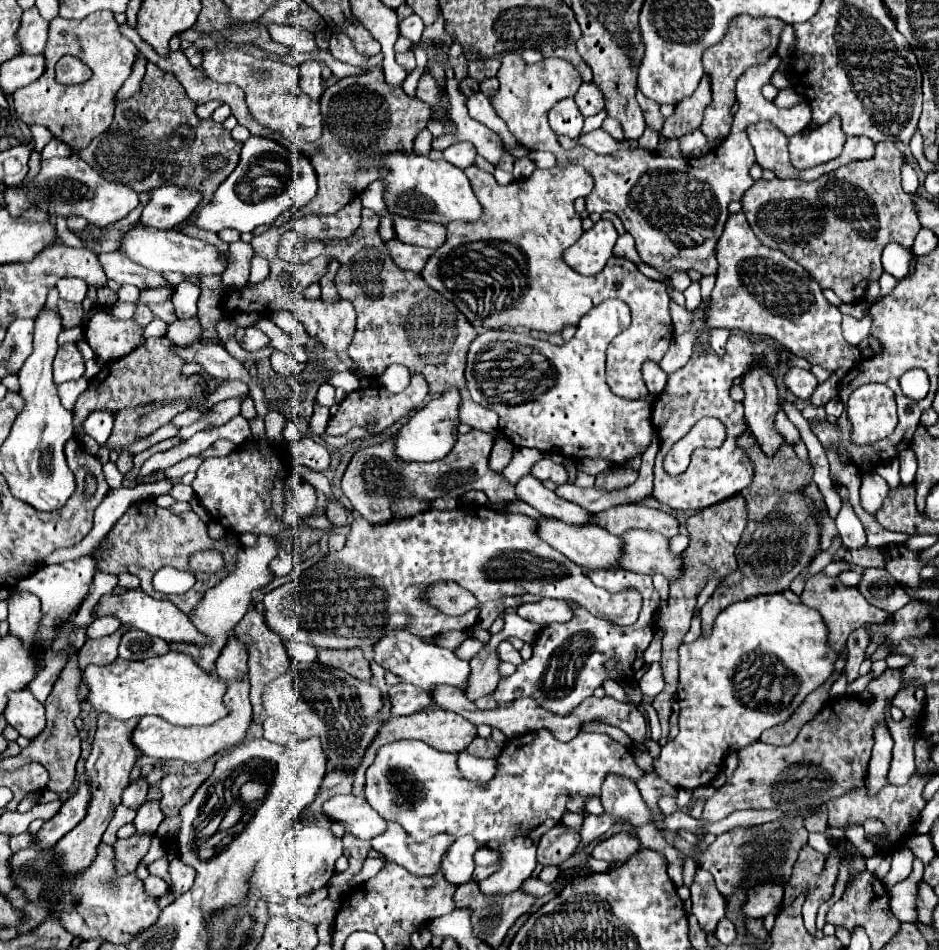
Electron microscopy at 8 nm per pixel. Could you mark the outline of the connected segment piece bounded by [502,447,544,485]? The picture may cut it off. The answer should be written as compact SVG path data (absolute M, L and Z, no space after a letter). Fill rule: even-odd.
M516 447L514 449L514 457L512 457L512 465L508 465L502 473L508 477L508 483L510 485L516 485L516 481L520 481L520 477L528 475L530 473L530 467L542 459L544 453L538 451L538 449L522 449L522 447Z

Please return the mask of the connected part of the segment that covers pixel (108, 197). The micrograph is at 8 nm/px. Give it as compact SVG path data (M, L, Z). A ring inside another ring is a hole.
M78 155L42 161L42 169L28 189L6 189L4 197L6 209L10 211L12 217L20 217L22 211L26 211L30 205L38 205L44 211L52 211L64 217L80 215L88 219L88 223L94 223L98 227L106 227L110 223L124 219L138 205L138 195L134 189L120 183L104 181L104 177L100 177Z

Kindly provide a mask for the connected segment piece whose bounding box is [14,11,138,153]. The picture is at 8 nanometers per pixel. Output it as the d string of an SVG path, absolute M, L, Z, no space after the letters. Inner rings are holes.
M98 11L88 17L80 19L62 19L56 17L50 23L50 37L44 49L46 57L46 73L26 85L20 87L14 93L14 107L18 117L26 123L38 123L54 135L54 139L66 143L74 153L88 147L88 143L104 133L108 125L112 123L112 97L118 93L122 83L130 77L132 65L136 59L138 49L134 43L124 37L118 29L118 23L114 21L114 15L108 11ZM72 53L74 57L80 57L90 69L92 77L80 85L60 85L54 79L54 65L62 55Z

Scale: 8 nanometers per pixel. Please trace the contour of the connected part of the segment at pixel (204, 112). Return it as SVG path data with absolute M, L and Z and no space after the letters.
M208 101L208 103L198 105L198 109L196 109L198 119L210 119L210 115L214 113L214 109L218 109L220 105L222 105L222 101Z

